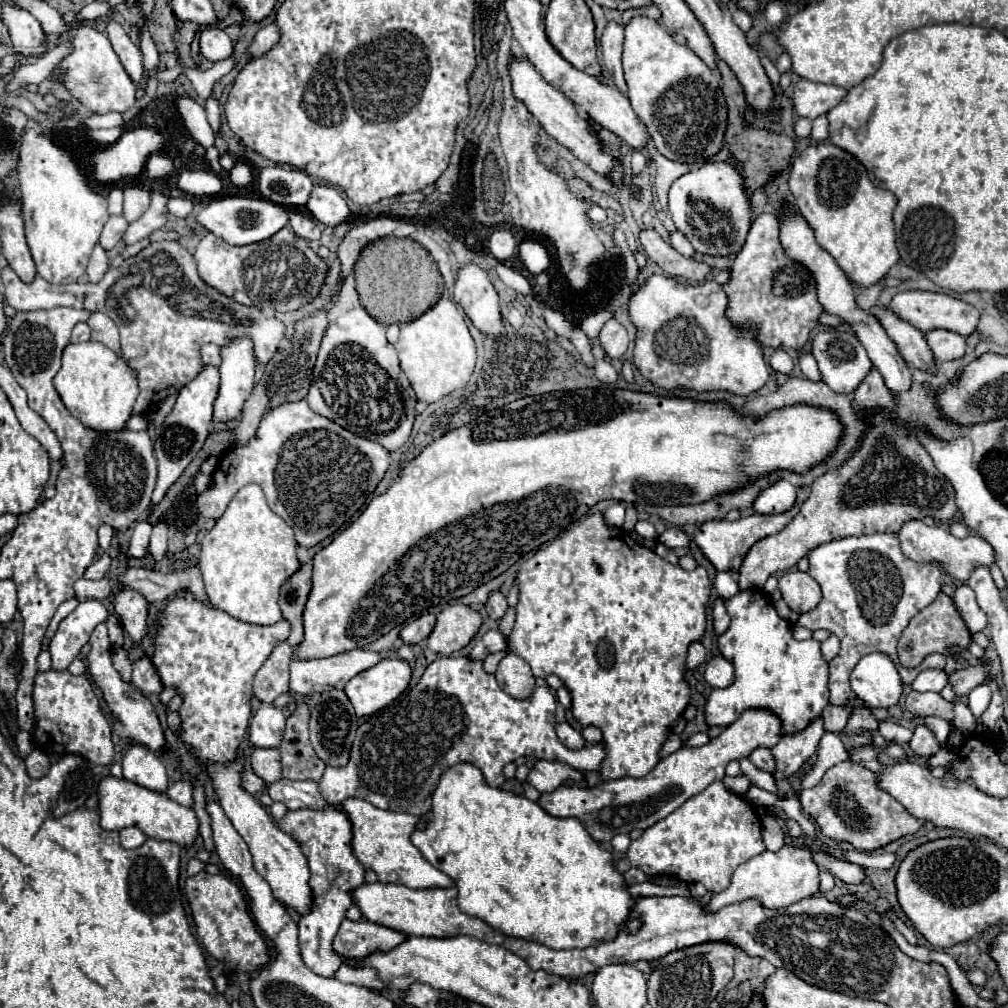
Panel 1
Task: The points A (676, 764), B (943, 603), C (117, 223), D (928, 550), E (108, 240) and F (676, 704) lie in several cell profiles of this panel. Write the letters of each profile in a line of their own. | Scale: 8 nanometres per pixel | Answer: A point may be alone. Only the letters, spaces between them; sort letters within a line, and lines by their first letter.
A
B
C E
D
F

